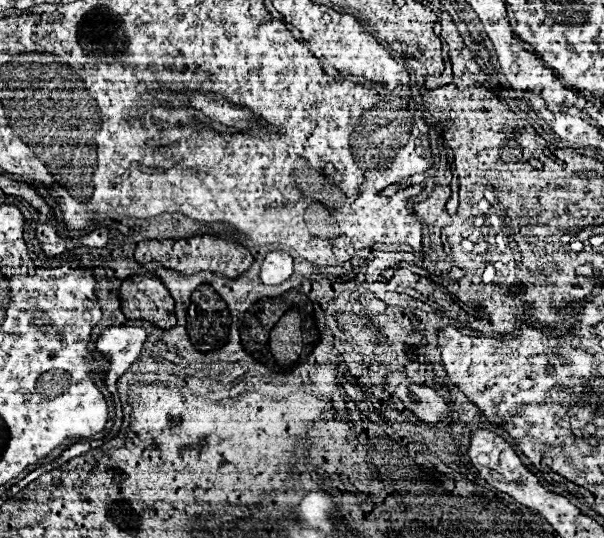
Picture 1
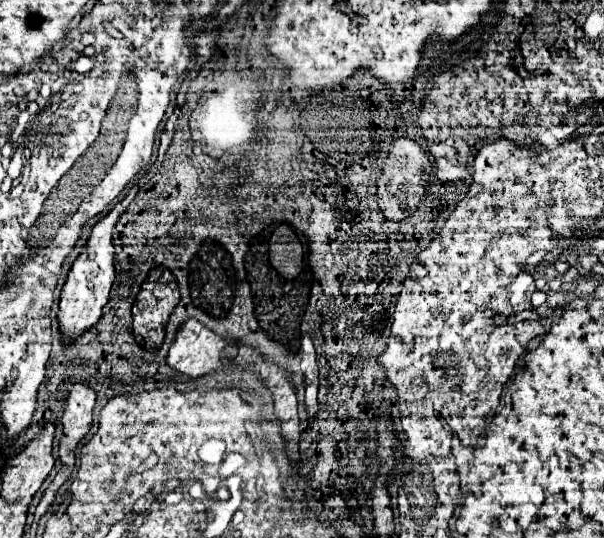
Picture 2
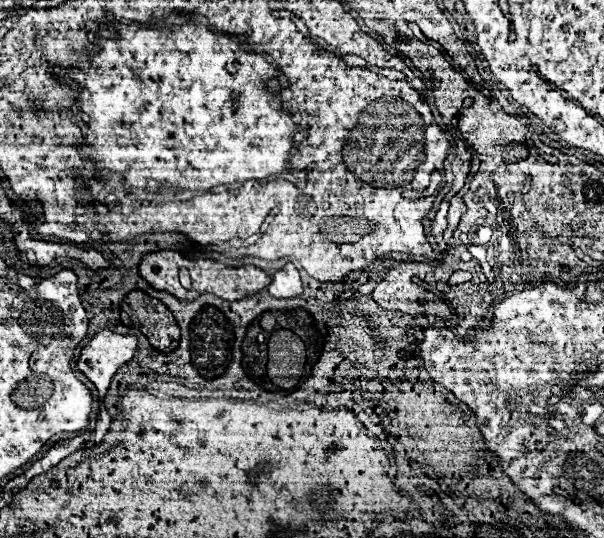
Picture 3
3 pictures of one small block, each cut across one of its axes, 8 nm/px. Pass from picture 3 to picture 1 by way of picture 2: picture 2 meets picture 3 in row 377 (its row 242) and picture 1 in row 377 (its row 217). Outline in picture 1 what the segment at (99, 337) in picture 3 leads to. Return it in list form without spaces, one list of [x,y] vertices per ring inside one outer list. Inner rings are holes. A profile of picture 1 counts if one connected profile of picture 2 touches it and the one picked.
[[[112,326],[96,340],[96,350],[106,354],[110,360],[104,378],[112,394],[116,394],[118,378],[132,366],[134,360],[138,360],[144,342],[146,330],[138,326]]]

